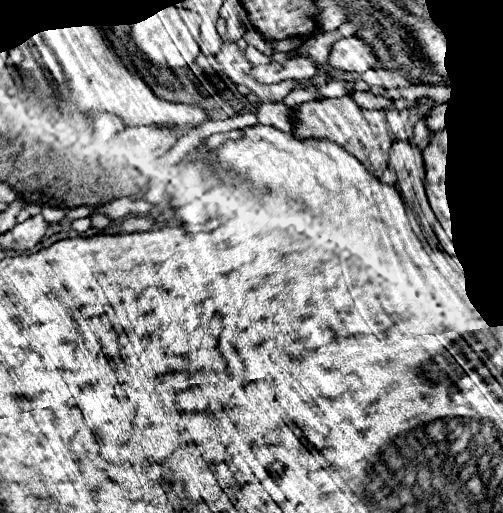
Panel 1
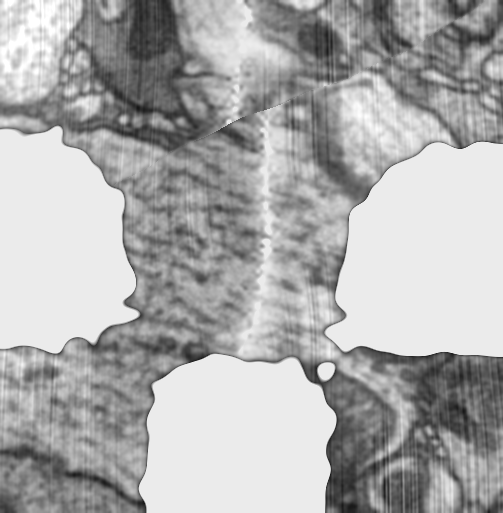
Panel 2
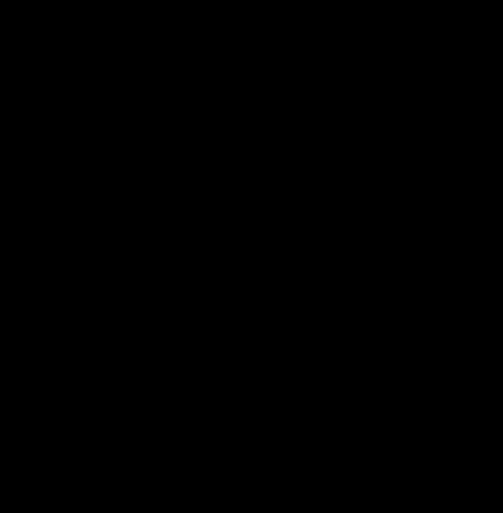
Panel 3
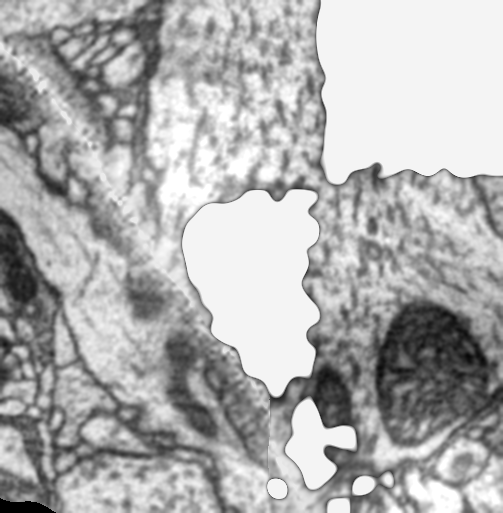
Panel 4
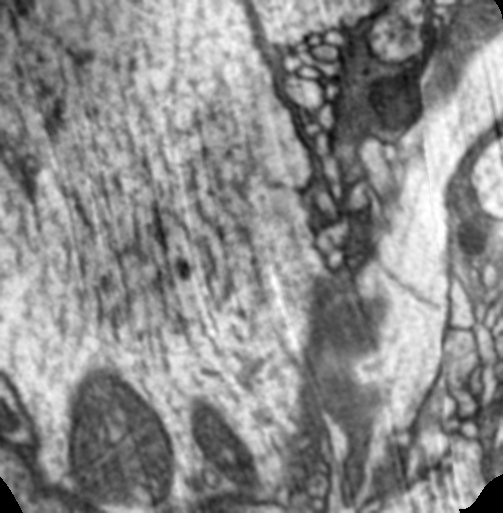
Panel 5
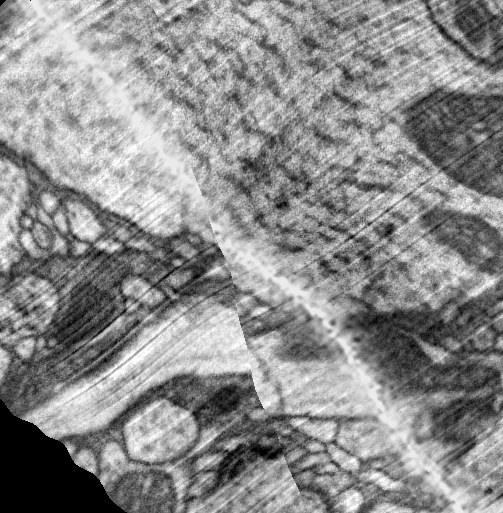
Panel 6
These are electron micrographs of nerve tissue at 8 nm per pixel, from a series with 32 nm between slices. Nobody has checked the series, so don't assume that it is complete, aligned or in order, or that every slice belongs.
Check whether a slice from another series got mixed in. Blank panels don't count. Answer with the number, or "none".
none

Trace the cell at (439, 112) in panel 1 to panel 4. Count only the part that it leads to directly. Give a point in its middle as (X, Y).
(67, 459)

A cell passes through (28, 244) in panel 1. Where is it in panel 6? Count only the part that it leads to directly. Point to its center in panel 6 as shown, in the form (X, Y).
(86, 225)

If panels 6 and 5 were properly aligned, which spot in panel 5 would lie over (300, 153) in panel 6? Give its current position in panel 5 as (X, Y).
(141, 274)

